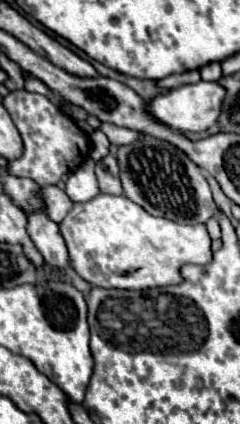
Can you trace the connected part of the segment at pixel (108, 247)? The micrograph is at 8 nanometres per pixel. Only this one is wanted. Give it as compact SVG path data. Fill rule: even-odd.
M99 193L97 197L75 203L75 207L69 211L65 221L59 225L61 235L69 247L71 265L77 269L77 273L89 281L95 287L105 289L153 289L153 287L165 287L165 285L179 285L183 281L181 267L187 263L195 265L207 265L213 261L211 251L211 237L205 229L205 225L181 225L163 217L149 215L143 207L129 201L125 195L105 195Z

